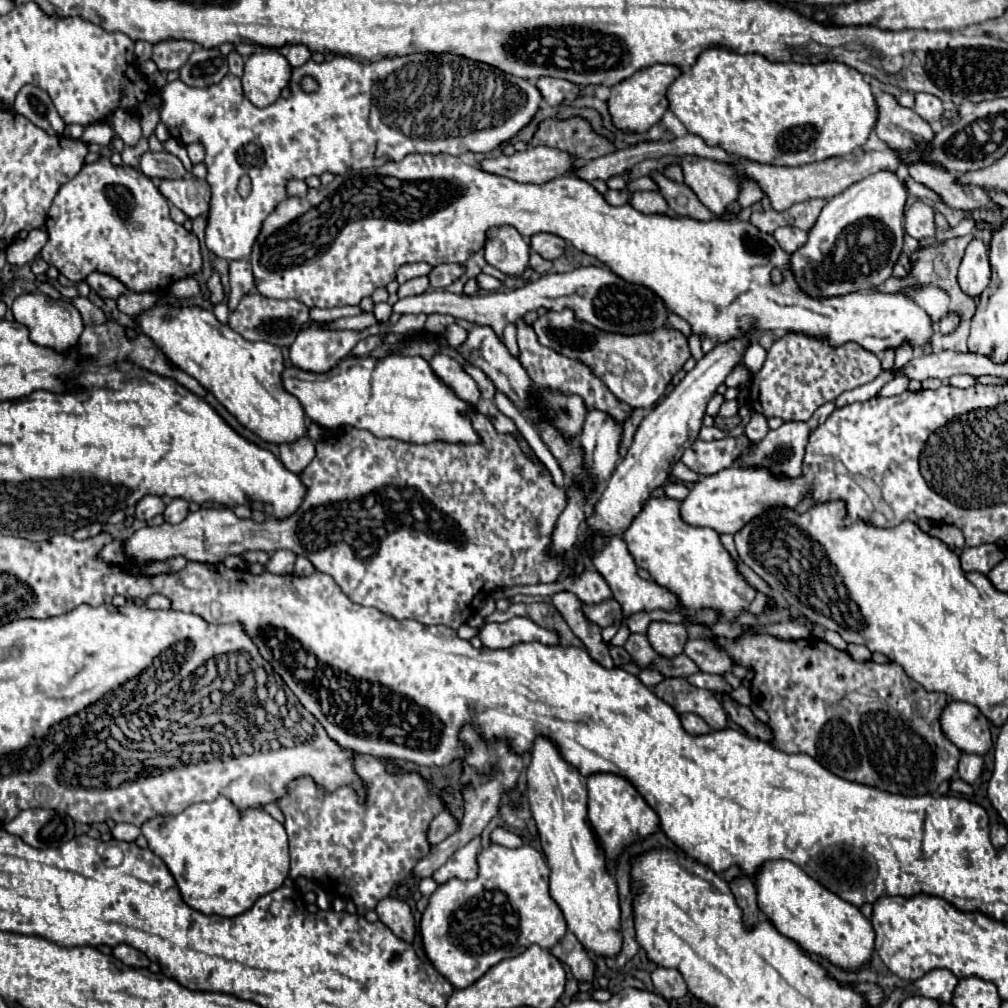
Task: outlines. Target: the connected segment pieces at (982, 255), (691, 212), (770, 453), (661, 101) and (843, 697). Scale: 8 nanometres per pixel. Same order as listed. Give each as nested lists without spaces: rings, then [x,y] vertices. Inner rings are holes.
[[[973,240],[967,246],[963,262],[959,266],[959,286],[971,298],[979,298],[987,288],[991,272],[989,272],[989,252],[981,240]]]
[[[651,172],[653,182],[659,186],[659,192],[663,194],[663,198],[667,200],[671,212],[679,214],[679,216],[691,216],[691,218],[699,218],[699,220],[711,220],[715,218],[695,196],[695,192],[687,186],[687,184],[677,184],[673,180],[669,180],[667,176],[663,176],[661,172]]]
[[[833,402],[823,404],[821,408],[815,410],[815,414],[807,420],[807,422],[785,422],[781,428],[777,430],[769,430],[767,436],[759,442],[751,442],[743,454],[739,456],[737,464],[739,466],[747,466],[747,468],[765,468],[777,476],[783,478],[799,478],[801,476],[801,466],[803,466],[803,456],[805,456],[805,446],[809,440],[809,434],[827,420],[827,416],[835,410]]]
[[[653,64],[649,68],[637,70],[633,76],[615,84],[607,100],[609,112],[613,116],[613,124],[621,130],[633,130],[633,132],[645,132],[653,124],[657,124],[669,106],[667,88],[679,74],[681,70],[673,64]]]
[[[741,634],[735,640],[715,636],[713,644],[725,650],[733,664],[741,664],[739,654],[745,654],[743,666],[755,672],[751,680],[751,696],[753,702],[769,716],[767,726],[773,732],[773,740],[769,744],[773,748],[787,754],[809,754],[823,768],[845,780],[905,796],[933,794],[943,780],[953,778],[957,772],[961,750],[943,734],[939,724],[939,716],[947,704],[947,694],[923,690],[923,686],[911,680],[899,664],[877,664],[873,660],[855,662],[847,652],[833,648],[815,636],[803,640],[781,640],[769,634]],[[859,690],[863,694],[877,696],[879,702],[859,706],[847,700],[849,692]]]

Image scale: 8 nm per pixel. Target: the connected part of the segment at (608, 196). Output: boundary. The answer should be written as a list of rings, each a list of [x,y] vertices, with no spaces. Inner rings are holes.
[[[607,190],[603,196],[605,196],[605,200],[607,200],[609,204],[621,206],[621,204],[627,204],[627,202],[629,202],[631,192],[629,192],[629,190]]]

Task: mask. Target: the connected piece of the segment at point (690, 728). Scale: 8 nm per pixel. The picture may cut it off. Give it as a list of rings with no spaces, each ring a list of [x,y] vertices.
[[[681,714],[681,722],[689,734],[709,734],[711,732],[709,724],[697,714]]]

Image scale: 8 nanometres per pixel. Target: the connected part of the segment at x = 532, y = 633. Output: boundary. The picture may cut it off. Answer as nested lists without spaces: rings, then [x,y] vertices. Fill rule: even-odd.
[[[511,618],[507,622],[485,622],[479,632],[479,640],[487,648],[511,648],[521,642],[541,642],[545,646],[559,644],[559,636],[555,630],[545,630],[533,624],[529,618]]]

